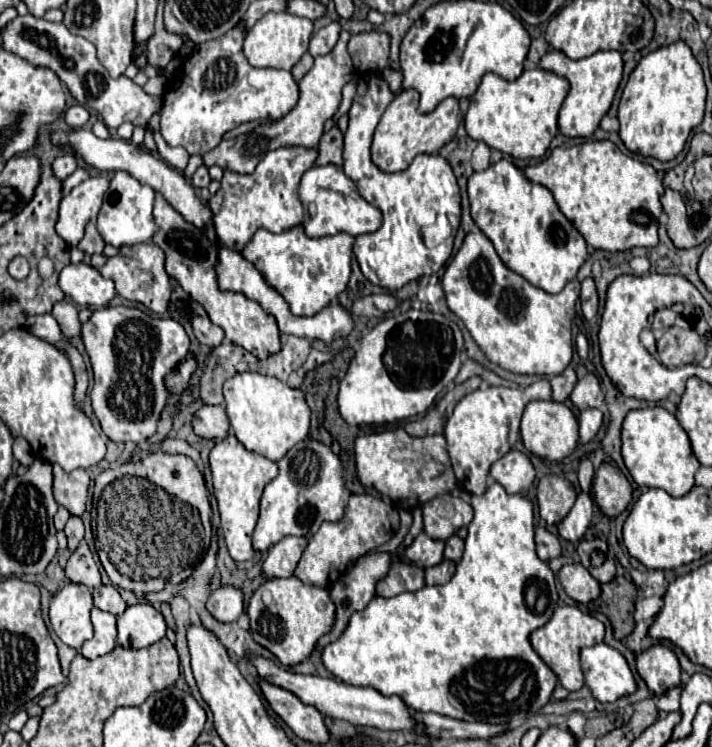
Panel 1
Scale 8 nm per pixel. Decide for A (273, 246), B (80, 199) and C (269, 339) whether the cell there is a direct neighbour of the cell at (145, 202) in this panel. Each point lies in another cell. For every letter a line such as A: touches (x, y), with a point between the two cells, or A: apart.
A: apart
B: touches (103, 197)
C: touches (153, 216)

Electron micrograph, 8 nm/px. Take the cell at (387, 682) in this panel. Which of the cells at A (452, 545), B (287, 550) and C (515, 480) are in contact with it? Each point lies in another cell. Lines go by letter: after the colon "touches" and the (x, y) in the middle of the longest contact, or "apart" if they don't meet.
A: touches (462, 552)
B: apart
C: touches (505, 489)

